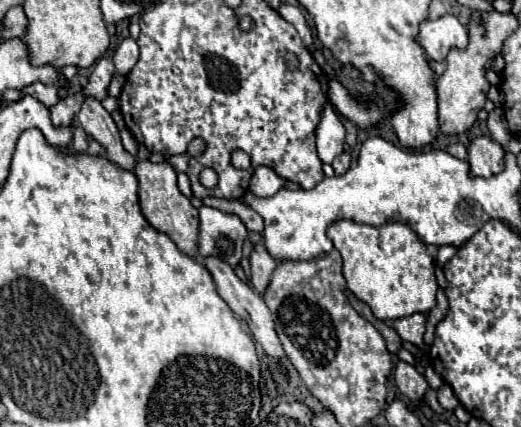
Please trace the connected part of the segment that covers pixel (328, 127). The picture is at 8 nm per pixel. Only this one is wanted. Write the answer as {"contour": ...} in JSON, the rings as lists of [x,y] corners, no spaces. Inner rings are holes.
{"contour":[[[327,103],[321,111],[321,123],[315,129],[317,153],[323,163],[331,163],[345,149],[345,129],[339,121],[339,115],[333,111],[333,105]]]}

